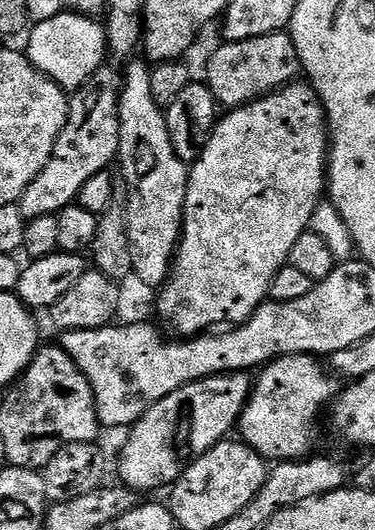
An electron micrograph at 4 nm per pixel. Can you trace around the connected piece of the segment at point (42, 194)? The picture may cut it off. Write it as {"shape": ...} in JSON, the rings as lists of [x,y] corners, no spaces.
{"shape":[[[99,68],[71,95],[68,119],[54,144],[54,152],[46,168],[34,176],[20,197],[18,205],[25,220],[60,214],[62,208],[76,202],[78,192],[82,192],[82,187],[93,176],[98,176],[98,172],[109,169],[117,161],[120,152],[120,89],[123,79],[119,71],[109,68]]]}

